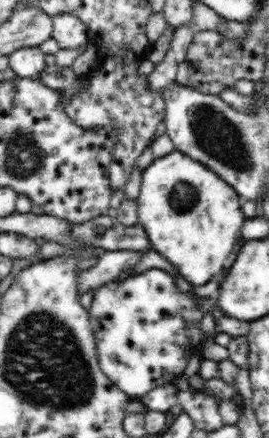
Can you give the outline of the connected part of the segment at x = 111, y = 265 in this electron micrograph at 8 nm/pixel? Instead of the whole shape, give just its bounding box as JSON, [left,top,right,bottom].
[80,250,143,296]

